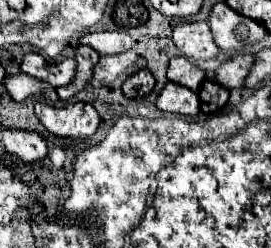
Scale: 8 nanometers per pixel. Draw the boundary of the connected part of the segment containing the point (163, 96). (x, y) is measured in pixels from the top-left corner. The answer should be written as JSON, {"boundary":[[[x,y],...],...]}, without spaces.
{"boundary":[[[168,82],[156,98],[156,106],[162,112],[174,112],[182,116],[196,116],[200,112],[200,100],[194,90]]]}

